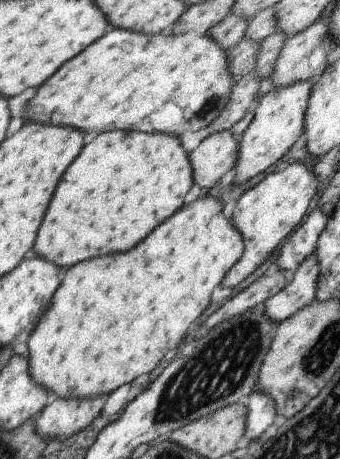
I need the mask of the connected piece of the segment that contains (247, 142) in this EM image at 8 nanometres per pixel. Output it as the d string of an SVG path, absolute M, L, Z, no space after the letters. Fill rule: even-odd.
M300 81L283 88L274 88L259 96L253 106L254 115L239 141L239 158L235 169L227 180L232 184L244 183L250 177L256 177L258 173L272 167L288 151L288 147L300 137L304 129L305 109L310 91L311 85Z

